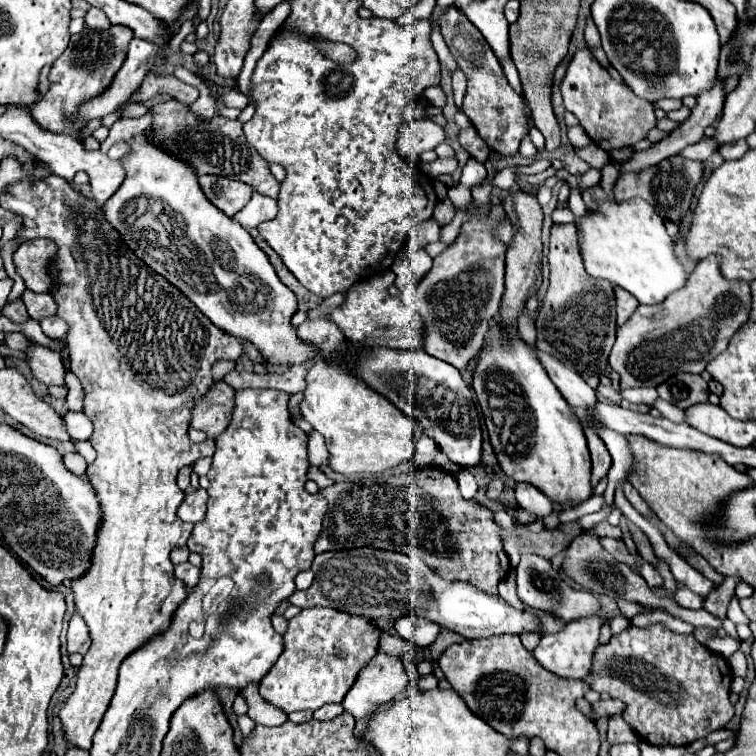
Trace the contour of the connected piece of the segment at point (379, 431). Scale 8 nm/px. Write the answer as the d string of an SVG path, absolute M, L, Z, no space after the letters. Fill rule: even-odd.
M325 359L315 361L315 365L307 371L307 387L303 391L303 401L301 401L301 415L303 419L325 437L327 449L329 449L329 467L341 475L351 475L351 473L385 473L415 455L413 443L413 431L418 426L413 419L409 419L403 411L393 407L385 397L373 395L373 389L365 387L357 377L353 377L349 371L345 371L339 365L329 365Z

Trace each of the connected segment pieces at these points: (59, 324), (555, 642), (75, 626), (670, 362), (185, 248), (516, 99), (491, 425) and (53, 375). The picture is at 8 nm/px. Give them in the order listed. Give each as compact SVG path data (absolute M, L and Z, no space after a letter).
M57 315L55 317L45 317L39 323L41 323L43 333L47 337L51 337L51 339L65 339L65 335L69 331L69 325L61 317L57 317Z
M577 619L569 623L561 633L543 635L541 643L533 651L535 659L551 673L567 679L585 679L589 673L589 663L593 659L593 651L599 645L599 631L603 627L603 619Z
M73 613L71 621L69 621L69 631L67 631L67 651L85 655L89 645L91 645L89 627L85 625L85 621L81 619L79 613Z
M717 255L699 261L689 275L685 287L669 295L661 305L639 305L631 319L617 331L615 345L609 355L611 367L621 377L621 387L657 387L677 373L701 373L711 359L725 351L735 331L749 319L751 289L747 281L729 281L719 271Z
M145 133L133 137L129 145L131 153L123 157L123 167L127 171L125 183L105 203L103 209L107 221L121 233L123 241L135 251L135 255L159 275L163 275L169 283L173 283L181 293L185 293L215 327L225 329L229 335L239 339L251 341L267 363L289 367L293 363L305 363L305 359L315 359L319 355L317 347L311 343L301 343L291 323L291 317L297 311L297 299L293 291L279 281L267 255L255 245L253 237L231 217L209 203L197 183L195 171L189 165L175 159L173 155L167 155L159 147L153 147Z
M449 5L437 19L441 35L453 53L459 69L467 75L467 95L463 99L463 113L471 119L477 133L485 139L485 143L503 155L511 155L519 149L523 135L529 131L527 119L523 113L521 97L511 89L503 75L503 67L499 59L493 55L491 47L483 39L483 35L473 27L457 7Z
M491 325L473 373L473 389L477 391L477 399L485 417L491 445L497 455L499 467L505 475L513 477L515 481L533 483L533 487L543 491L543 495L549 495L553 503L571 501L573 505L579 505L593 495L591 469L589 469L591 457L583 435L583 425L581 421L577 421L575 415L571 415L563 395L557 391L557 387L553 387L553 381L539 363L533 347L525 345L519 337L507 339L501 333L499 325Z
M33 343L31 349L27 349L27 355L31 357L29 365L33 369L33 375L39 381L43 381L45 385L53 383L53 385L65 387L65 369L63 369L59 353Z

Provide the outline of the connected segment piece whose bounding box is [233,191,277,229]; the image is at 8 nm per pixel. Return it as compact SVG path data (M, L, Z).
M255 191L251 201L245 205L245 209L235 213L233 219L247 229L247 227L257 227L263 221L269 221L275 215L277 215L277 201Z

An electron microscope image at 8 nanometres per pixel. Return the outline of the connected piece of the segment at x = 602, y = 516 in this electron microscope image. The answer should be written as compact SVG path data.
M614 505L609 508L601 509L601 511L591 513L581 517L578 522L582 529L590 529L591 527L595 526L597 523L602 522L603 520L607 520L610 513L614 509Z

